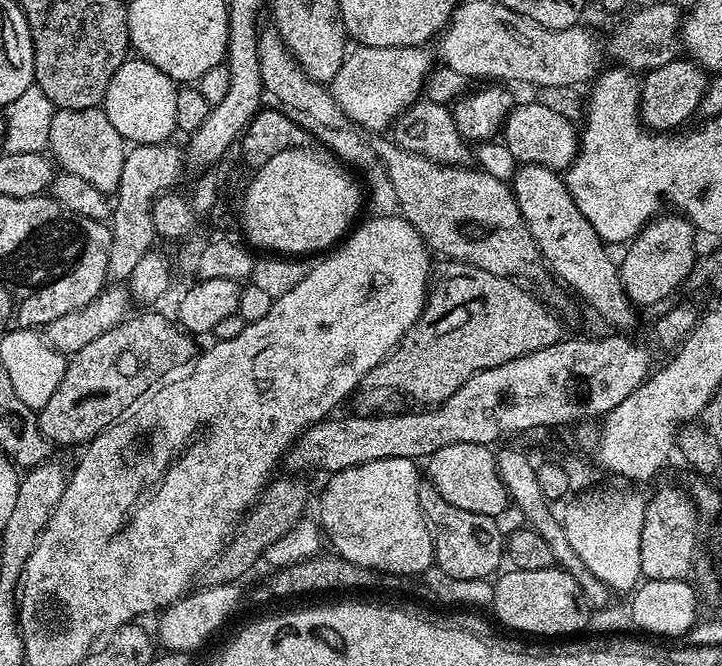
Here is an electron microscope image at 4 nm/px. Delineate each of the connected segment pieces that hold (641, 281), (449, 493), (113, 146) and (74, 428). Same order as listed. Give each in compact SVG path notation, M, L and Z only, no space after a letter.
M676 214L673 217L673 220L649 220L647 226L623 249L624 257L619 257L620 281L624 292L633 305L641 309L662 303L683 280L687 281L691 277L692 268L696 265L698 229L683 215Z
M458 442L454 446L442 446L433 456L427 457L426 476L432 485L458 510L471 510L473 514L486 514L497 518L510 508L510 497L496 469L493 449L487 444Z
M101 107L70 111L57 109L51 119L48 150L55 163L63 171L85 179L105 194L115 193L121 181L127 149L123 136L110 123Z
M144 310L140 312L141 316L129 315L127 320L114 326L114 330L94 338L94 342L89 342L87 346L82 346L82 350L75 352L65 363L62 382L58 382L58 386L52 389L50 402L46 402L46 406L38 412L38 426L44 437L51 440L53 445L87 445L98 433L106 431L121 416L135 408L142 397L153 391L165 377L193 363L198 352L197 341L185 332L175 319L167 320L158 311Z

